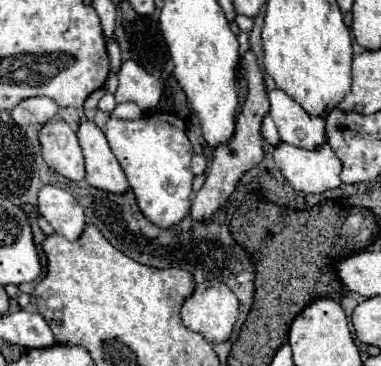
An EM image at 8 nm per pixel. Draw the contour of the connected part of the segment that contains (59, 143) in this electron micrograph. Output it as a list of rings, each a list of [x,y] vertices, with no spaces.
[[[49,121],[39,131],[39,143],[45,163],[71,181],[85,177],[83,153],[75,131],[65,121]]]

